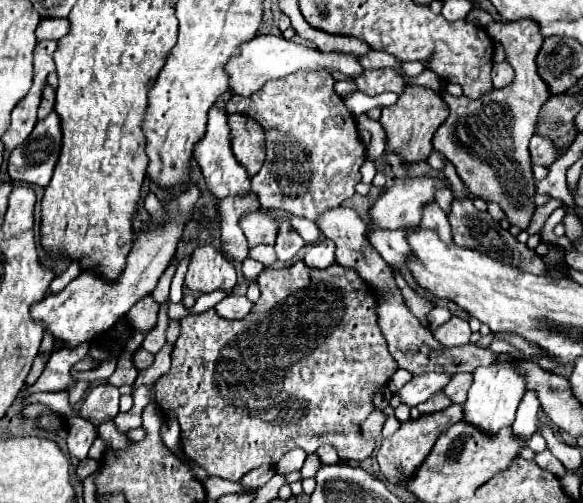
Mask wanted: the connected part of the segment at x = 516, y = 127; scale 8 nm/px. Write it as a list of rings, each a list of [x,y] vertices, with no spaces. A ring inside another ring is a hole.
[[[491,22],[485,28],[505,48],[507,62],[515,70],[515,78],[505,88],[493,88],[481,98],[455,98],[441,90],[441,98],[449,106],[449,118],[439,126],[433,148],[439,150],[457,170],[465,188],[485,202],[495,202],[505,212],[511,226],[527,230],[535,214],[535,180],[529,160],[529,140],[537,128],[537,118],[551,92],[537,74],[537,54],[543,38],[535,22]]]

